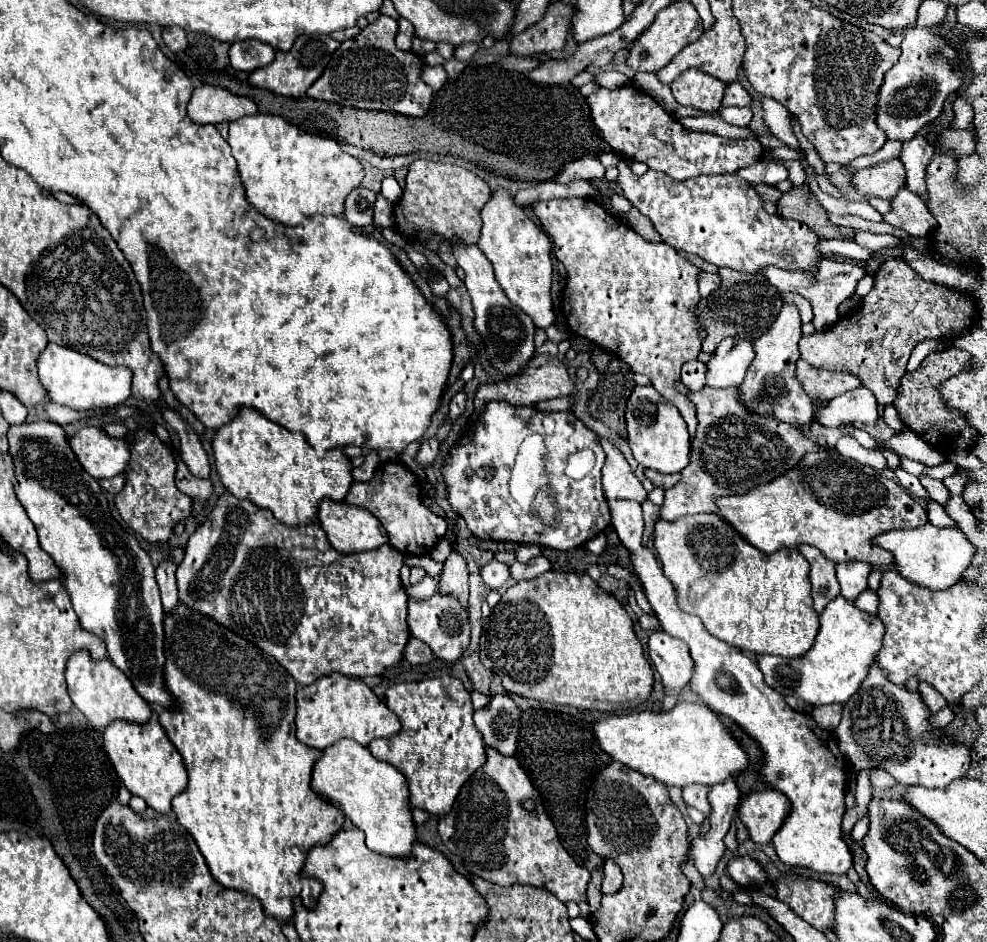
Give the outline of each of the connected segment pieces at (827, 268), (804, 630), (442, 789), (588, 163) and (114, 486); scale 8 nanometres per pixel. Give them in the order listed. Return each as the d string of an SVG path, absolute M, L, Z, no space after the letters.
M823 257L818 261L818 271L813 275L806 274L806 272L788 272L788 270L780 270L774 266L762 268L760 274L766 276L766 280L772 286L776 286L780 292L796 292L808 298L814 312L813 324L817 331L824 331L838 320L838 306L852 296L858 280L866 274L866 270L862 266L854 266L848 262L836 262L836 260Z
M718 514L682 516L674 522L656 520L654 548L662 562L664 576L676 590L680 610L698 616L706 630L718 640L754 654L778 654L784 658L804 656L812 648L820 624L812 606L810 564L798 548L780 548L774 554L764 554L718 518Z
M432 678L422 680L416 684L394 684L386 690L386 706L400 718L402 732L398 732L394 738L378 738L370 742L370 752L374 758L384 760L398 768L408 778L408 790L410 790L410 804L414 808L426 810L428 814L446 814L460 792L462 784L484 766L486 760L486 746L482 742L482 734L478 734L474 722L472 722L472 698L470 692L464 688L464 684L458 678Z
M580 158L570 162L562 174L558 174L554 180L568 184L572 180L596 180L596 178L604 178L606 168L596 160L596 158Z
M122 472L122 474L118 474L118 476L114 476L114 478L108 478L108 480L102 480L100 482L100 486L106 490L106 492L112 492L112 494L118 494L118 492L122 492L122 486L126 484L126 474Z

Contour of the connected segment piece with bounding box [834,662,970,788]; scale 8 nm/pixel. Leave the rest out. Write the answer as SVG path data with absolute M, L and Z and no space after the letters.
M874 662L860 690L844 704L844 714L834 734L854 772L882 768L902 786L920 784L926 788L946 788L950 782L966 776L970 768L970 746L948 738L930 718L932 712L926 710L922 696L910 692L906 684L894 686L894 682L882 674L878 662Z

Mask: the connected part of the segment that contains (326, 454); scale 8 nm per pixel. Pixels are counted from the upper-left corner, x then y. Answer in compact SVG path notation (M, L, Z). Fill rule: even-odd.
M240 408L226 426L218 428L212 450L222 484L234 496L272 510L288 526L310 524L322 498L340 502L352 484L352 462L340 448L314 450L306 438L288 432L254 408Z

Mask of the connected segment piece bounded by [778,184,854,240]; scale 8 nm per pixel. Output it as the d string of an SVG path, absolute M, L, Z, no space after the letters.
M808 184L788 190L782 196L782 200L778 202L778 214L782 218L792 218L792 220L808 224L820 238L852 240L852 236L854 236L854 232L850 228L832 226L828 212L824 210L818 196L810 190Z

